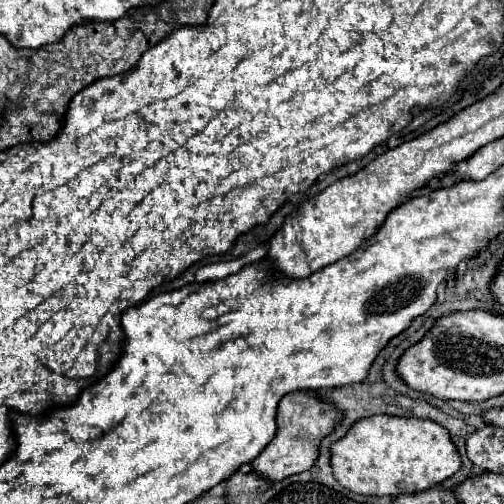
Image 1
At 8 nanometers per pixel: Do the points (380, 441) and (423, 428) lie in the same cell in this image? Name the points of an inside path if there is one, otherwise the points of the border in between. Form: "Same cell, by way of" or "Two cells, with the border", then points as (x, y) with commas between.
Same cell, by way of (392, 440)

